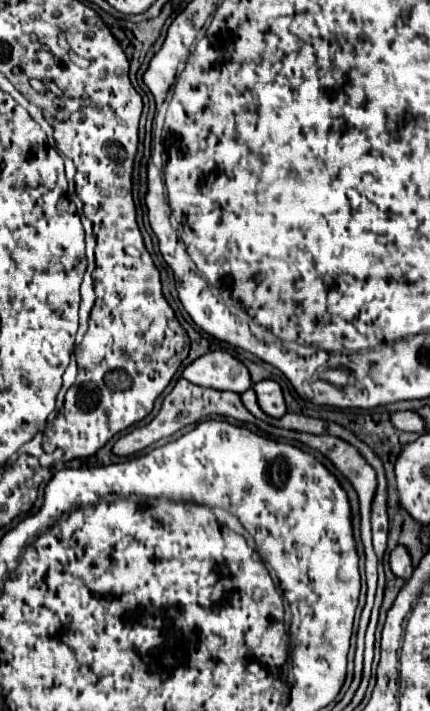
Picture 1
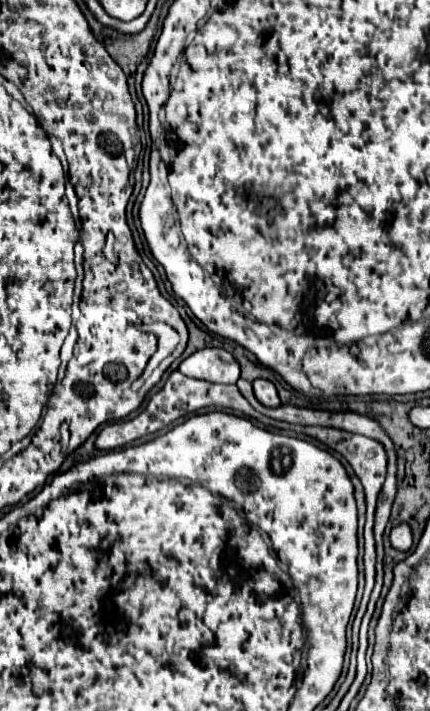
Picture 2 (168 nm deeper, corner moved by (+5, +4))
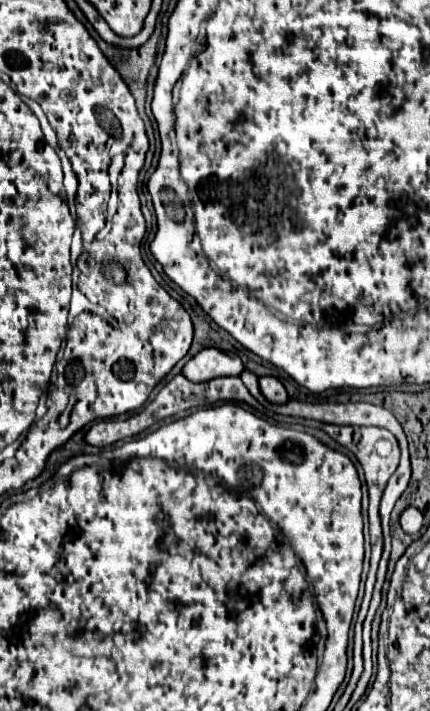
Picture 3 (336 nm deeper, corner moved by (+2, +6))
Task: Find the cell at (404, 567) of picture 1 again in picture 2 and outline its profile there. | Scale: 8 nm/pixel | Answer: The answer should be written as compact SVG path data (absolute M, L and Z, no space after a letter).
M400 524L396 528L392 528L390 532L390 542L396 550L400 552L408 552L410 546L412 546L412 532L410 532L410 526L406 524Z

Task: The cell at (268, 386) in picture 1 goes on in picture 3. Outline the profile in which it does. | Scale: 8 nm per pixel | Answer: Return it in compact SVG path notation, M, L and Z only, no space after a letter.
M261 376L259 378L259 386L261 386L263 396L269 402L273 402L273 404L287 402L287 390L285 390L285 386L275 376Z

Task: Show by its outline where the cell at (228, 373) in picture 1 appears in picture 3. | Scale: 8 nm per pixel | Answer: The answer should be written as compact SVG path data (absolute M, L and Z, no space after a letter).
M219 348L199 350L183 368L183 376L191 382L207 382L219 376L239 376L243 362L239 356L231 356Z

